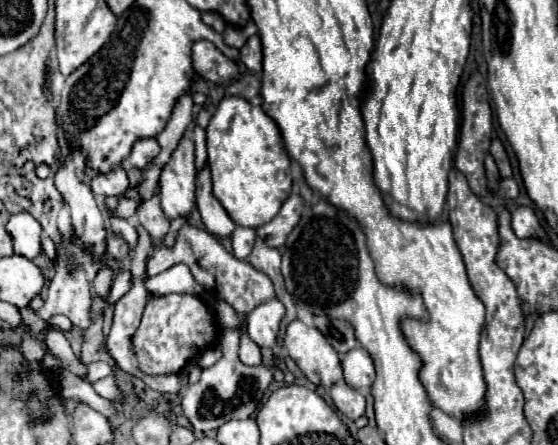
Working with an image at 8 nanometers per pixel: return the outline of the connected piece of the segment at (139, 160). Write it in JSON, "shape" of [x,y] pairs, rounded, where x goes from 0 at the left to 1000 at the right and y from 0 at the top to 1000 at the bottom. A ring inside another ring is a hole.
{"shape":[[[265,308],[265,312],[251,312],[244,317],[244,326],[237,330],[237,344],[229,353],[229,366],[247,375],[247,380],[258,380],[262,371],[269,371],[269,362],[287,344],[287,326],[276,308]]]}

